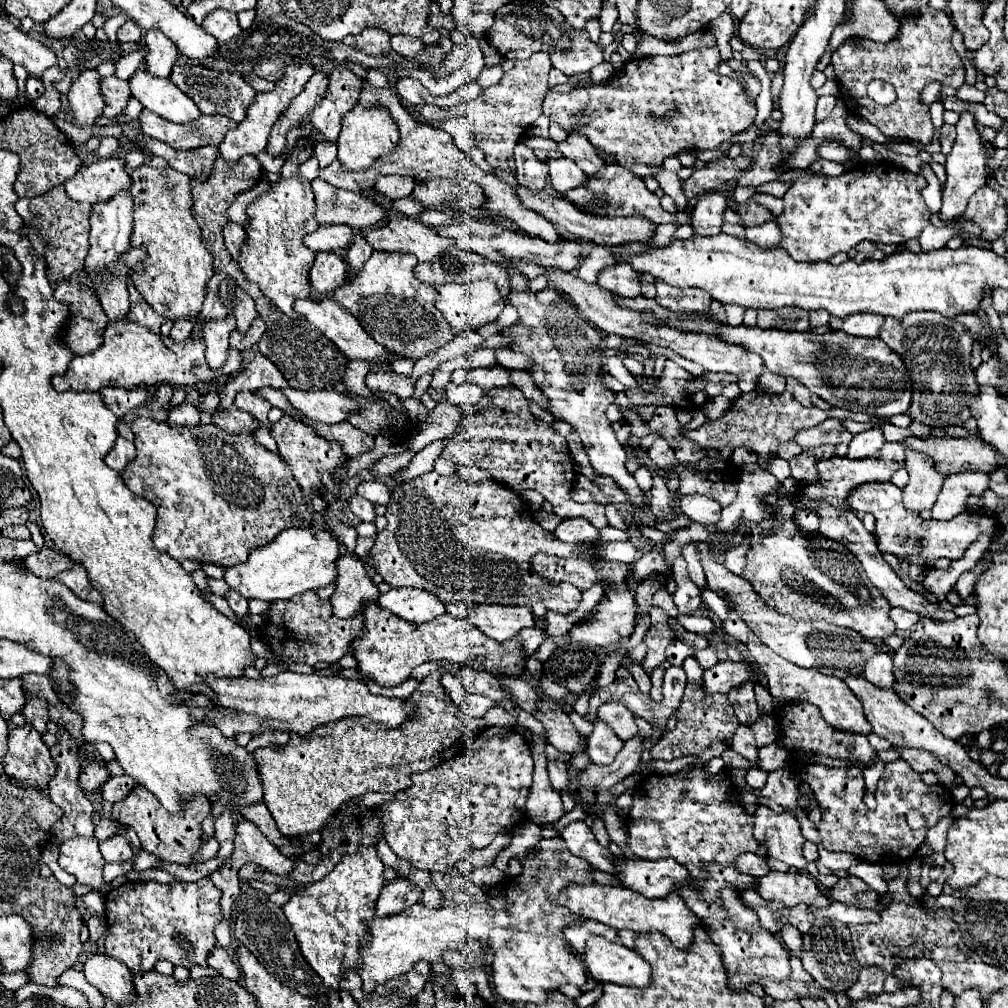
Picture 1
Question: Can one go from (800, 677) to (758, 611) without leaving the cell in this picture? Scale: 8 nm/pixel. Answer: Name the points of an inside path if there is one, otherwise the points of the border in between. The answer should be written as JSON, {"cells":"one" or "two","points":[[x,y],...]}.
{"cells":"two","points":[[729,605],[734,606],[735,611],[747,621],[747,625],[766,646],[769,646],[786,660],[802,668],[816,669],[818,672],[844,679]]}

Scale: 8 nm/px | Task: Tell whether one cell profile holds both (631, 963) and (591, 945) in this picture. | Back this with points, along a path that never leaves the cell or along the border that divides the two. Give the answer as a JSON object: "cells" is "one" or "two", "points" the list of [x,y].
{"cells":"one","points":[[629,955]]}

